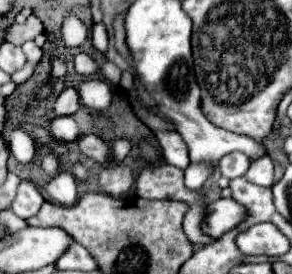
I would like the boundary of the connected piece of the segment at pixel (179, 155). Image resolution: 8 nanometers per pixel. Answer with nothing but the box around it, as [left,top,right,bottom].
[154,132,190,168]

